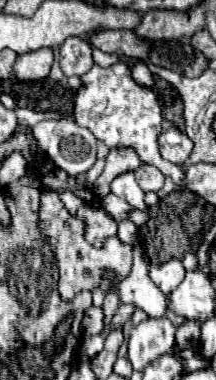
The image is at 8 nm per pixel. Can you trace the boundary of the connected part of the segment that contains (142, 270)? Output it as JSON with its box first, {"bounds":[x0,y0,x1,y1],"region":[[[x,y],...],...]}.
{"bounds":[119,244,169,318],"region":[[[141,244],[133,246],[133,270],[131,274],[119,282],[119,296],[123,304],[133,304],[141,308],[151,318],[161,318],[167,308],[169,300],[149,278],[150,260]]]}

